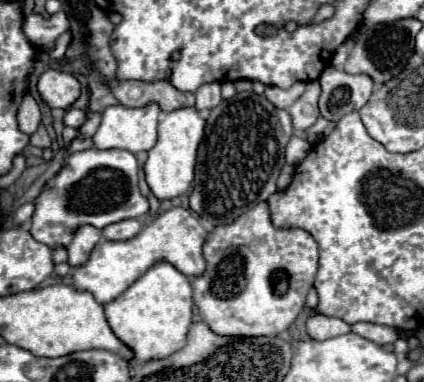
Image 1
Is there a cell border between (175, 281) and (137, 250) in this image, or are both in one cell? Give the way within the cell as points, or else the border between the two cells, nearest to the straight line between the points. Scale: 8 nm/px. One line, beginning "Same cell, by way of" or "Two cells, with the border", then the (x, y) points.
Two cells, with the border (103, 306), (122, 295), (134, 281), (142, 277), (158, 261), (172, 263), (172, 265), (176, 266), (176, 269), (179, 269), (190, 279)

